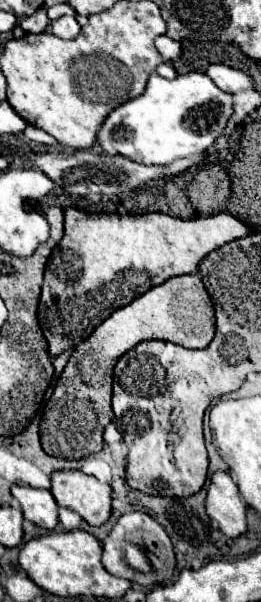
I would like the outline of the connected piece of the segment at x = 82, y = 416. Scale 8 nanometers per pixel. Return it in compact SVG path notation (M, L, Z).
M200 273L172 277L120 311L114 311L84 343L80 343L80 347L74 349L72 359L66 363L42 415L42 449L52 457L58 457L60 451L64 459L84 459L98 453L102 449L104 427L114 419L111 400L116 361L134 345L148 339L164 339L188 349L204 349L210 345L214 331L214 305Z

